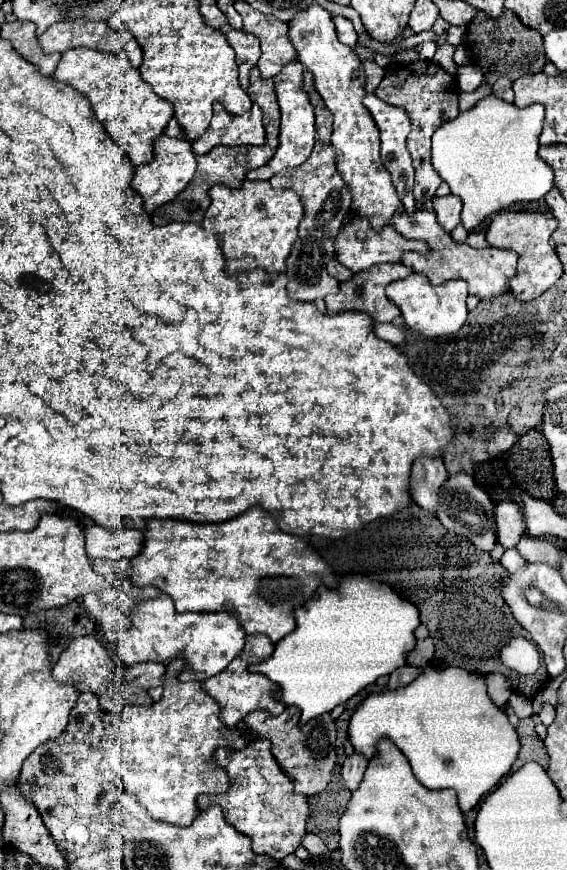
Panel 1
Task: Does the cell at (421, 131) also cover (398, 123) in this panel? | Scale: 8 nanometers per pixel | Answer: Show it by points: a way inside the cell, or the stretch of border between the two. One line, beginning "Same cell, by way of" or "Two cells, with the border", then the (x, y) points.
Two cells, with the border (375, 93), (382, 102), (405, 110), (410, 119), (411, 130), (406, 144), (415, 170), (413, 195), (418, 206)

